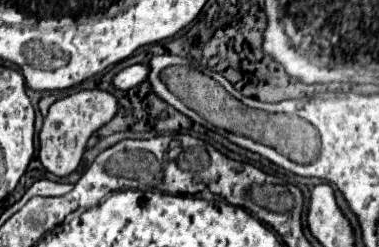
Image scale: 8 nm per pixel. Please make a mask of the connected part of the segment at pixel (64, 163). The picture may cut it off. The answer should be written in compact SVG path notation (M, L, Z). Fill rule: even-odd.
M79 90L53 102L39 132L39 162L43 168L59 178L73 174L81 164L89 136L105 126L117 114L117 108L117 98L103 90Z

